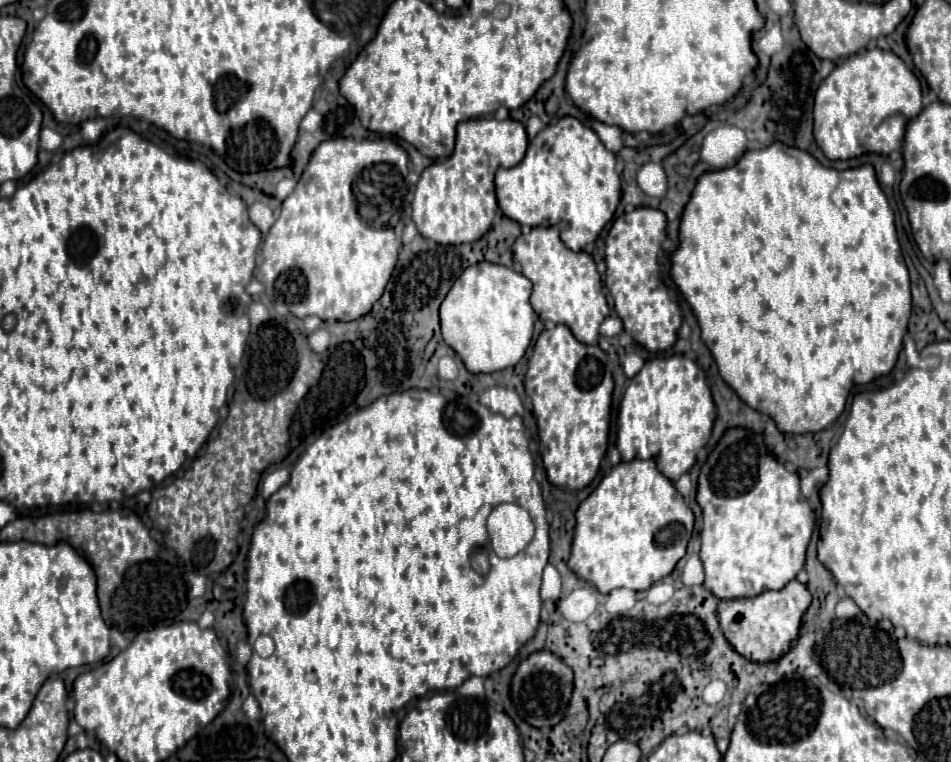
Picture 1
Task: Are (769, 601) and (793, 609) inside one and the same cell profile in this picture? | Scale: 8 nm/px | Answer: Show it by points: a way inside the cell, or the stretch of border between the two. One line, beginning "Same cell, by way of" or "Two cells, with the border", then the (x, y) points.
Same cell, by way of (790, 612)

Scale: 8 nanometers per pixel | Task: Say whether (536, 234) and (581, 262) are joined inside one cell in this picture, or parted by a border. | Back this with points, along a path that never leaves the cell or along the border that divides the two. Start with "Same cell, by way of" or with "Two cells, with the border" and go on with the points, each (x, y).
Same cell, by way of (554, 258), (561, 258), (572, 259)

